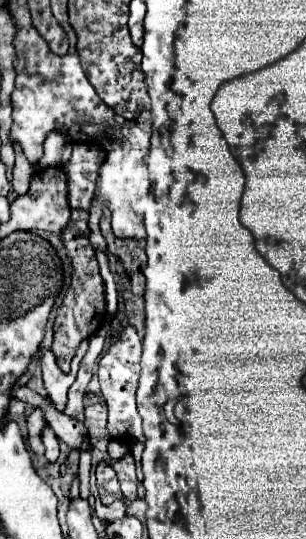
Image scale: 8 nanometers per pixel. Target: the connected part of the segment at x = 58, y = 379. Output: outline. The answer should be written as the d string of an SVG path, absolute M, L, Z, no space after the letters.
M85 338L73 358L73 364L71 364L71 372L69 374L63 374L55 362L55 356L51 350L43 350L43 358L41 358L41 368L43 368L43 382L45 382L45 388L47 388L47 394L49 398L53 400L55 408L59 412L63 412L65 404L67 404L67 390L69 386L75 382L75 376L77 376L77 368L79 368L79 362L83 358L83 354L87 352L87 344L89 340Z

